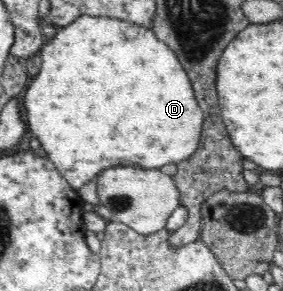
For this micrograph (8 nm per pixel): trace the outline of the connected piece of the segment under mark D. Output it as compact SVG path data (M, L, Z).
M80 16L77 17L70 25L67 25L67 27L59 29L56 35L51 40L47 41L43 47L41 47L40 53L41 59L43 59L41 73L39 73L39 75L37 75L37 77L31 81L31 85L29 85L29 89L27 89L25 97L23 97L23 99L25 99L25 103L23 103L23 105L25 105L25 121L27 121L27 127L29 127L29 131L31 131L29 135L35 135L35 137L41 141L41 145L43 145L43 149L47 151L47 155L49 155L51 163L55 164L55 167L59 170L59 173L68 181L73 189L81 189L81 187L83 187L83 185L85 185L85 183L88 181L95 180L103 170L113 168L115 166L139 166L145 169L157 169L163 167L163 165L169 165L169 163L173 163L173 165L178 164L179 161L187 160L187 157L190 157L191 153L196 153L196 150L200 145L200 135L204 124L203 110L201 110L201 106L199 106L197 99L195 99L195 93L191 91L191 83L187 81L187 75L183 73L183 67L181 67L179 60L177 60L176 54L173 53L163 41L157 39L152 30L145 29L141 25L137 25L135 23L121 21L111 17Z

